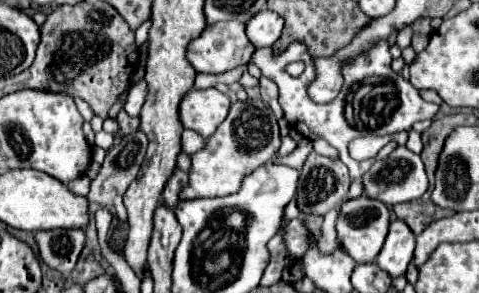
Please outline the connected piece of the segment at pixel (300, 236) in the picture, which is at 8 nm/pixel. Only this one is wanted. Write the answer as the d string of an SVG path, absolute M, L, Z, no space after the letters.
M283 219L281 221L281 231L283 231L283 241L287 251L291 253L291 257L301 257L305 253L305 249L309 247L309 231L303 225L303 219Z

